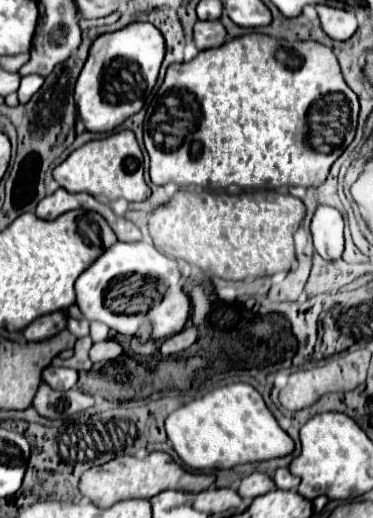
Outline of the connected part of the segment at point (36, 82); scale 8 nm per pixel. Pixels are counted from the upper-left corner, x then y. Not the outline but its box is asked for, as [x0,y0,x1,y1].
[19,75,43,103]

